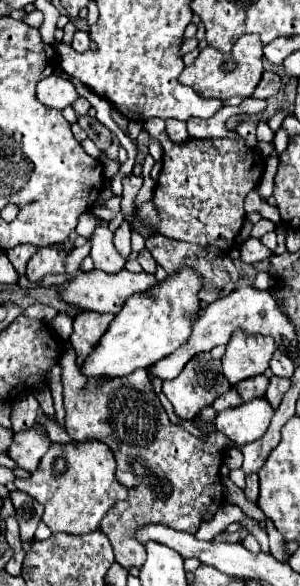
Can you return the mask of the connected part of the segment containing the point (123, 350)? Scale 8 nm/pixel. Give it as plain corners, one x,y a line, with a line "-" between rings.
185,267
177,275
171,275
167,281
161,281
145,295
133,295
125,309
121,309
111,321
105,335
99,339
97,349
89,353
79,371
91,377
117,379
133,373
135,369
147,369
149,365
161,361
171,355
177,347
185,345
191,333
189,315
201,309
201,301
197,299
197,291
201,291
201,277

